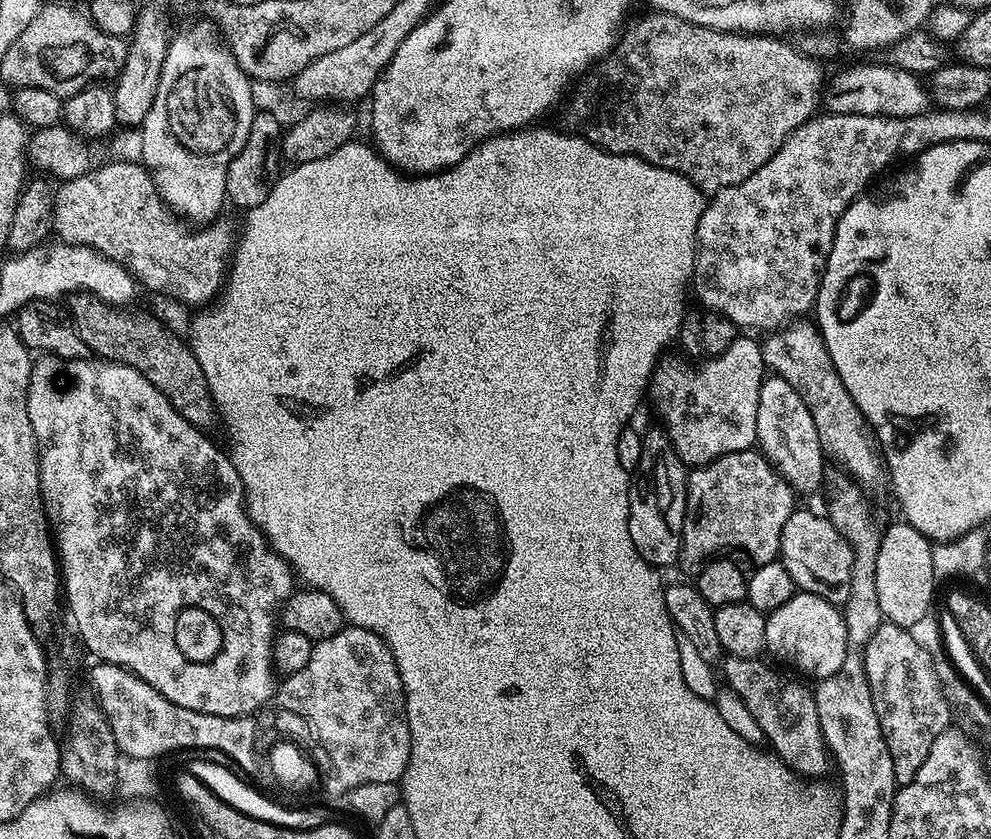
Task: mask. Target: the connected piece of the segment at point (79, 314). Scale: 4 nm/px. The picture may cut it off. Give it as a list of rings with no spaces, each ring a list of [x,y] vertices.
[[[89,292],[71,293],[66,303],[72,311],[71,323],[77,334],[86,342],[89,353],[95,354],[101,360],[110,360],[113,364],[125,364],[138,370],[142,378],[146,378],[154,387],[162,390],[162,394],[172,403],[174,410],[178,410],[178,414],[182,414],[182,418],[186,418],[186,422],[190,422],[195,428],[208,430],[212,420],[214,424],[216,408],[212,405],[210,386],[206,382],[206,374],[202,374],[202,366],[198,366],[198,358],[194,358],[191,347],[185,341],[183,344],[162,321],[155,320],[144,312],[128,312],[132,310],[124,306],[108,304],[107,301],[92,296]]]

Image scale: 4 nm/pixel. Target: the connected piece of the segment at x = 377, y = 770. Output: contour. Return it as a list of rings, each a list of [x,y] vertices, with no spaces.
[[[345,626],[330,638],[315,641],[306,666],[281,680],[270,701],[272,724],[316,765],[319,783],[330,795],[347,797],[350,790],[366,786],[366,782],[403,781],[412,745],[404,713],[404,687],[398,666],[378,634]]]

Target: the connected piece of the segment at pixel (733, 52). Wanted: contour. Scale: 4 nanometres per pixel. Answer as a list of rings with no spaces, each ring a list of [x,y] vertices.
[[[649,11],[649,16],[636,20],[632,25],[619,33],[616,46],[603,57],[604,80],[592,80],[588,88],[584,88],[576,96],[572,108],[576,113],[572,116],[571,131],[575,135],[584,137],[585,140],[603,148],[605,152],[612,152],[615,156],[637,156],[639,160],[650,162],[659,168],[674,170],[682,174],[694,186],[705,194],[715,194],[724,188],[741,184],[754,170],[761,168],[769,158],[782,146],[782,142],[798,126],[811,120],[818,108],[818,101],[822,96],[822,79],[820,68],[807,56],[807,51],[799,52],[788,44],[776,40],[772,34],[737,34],[734,32],[719,32],[706,26],[698,26],[694,22],[686,22],[677,16],[665,12]]]

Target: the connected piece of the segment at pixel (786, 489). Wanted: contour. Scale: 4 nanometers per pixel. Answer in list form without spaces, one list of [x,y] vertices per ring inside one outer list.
[[[759,450],[726,454],[709,464],[693,467],[686,476],[684,524],[681,526],[679,567],[696,570],[705,562],[719,557],[727,548],[741,548],[753,565],[773,563],[780,555],[782,526],[797,507],[792,488],[780,477],[772,463]]]

